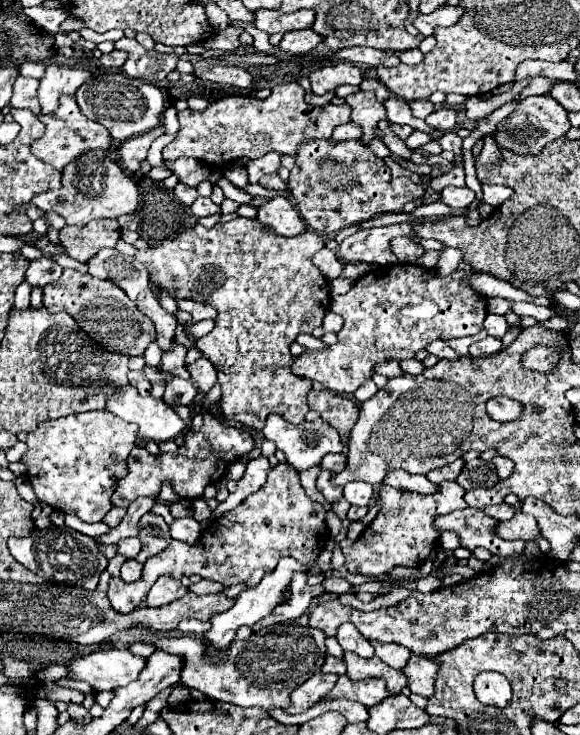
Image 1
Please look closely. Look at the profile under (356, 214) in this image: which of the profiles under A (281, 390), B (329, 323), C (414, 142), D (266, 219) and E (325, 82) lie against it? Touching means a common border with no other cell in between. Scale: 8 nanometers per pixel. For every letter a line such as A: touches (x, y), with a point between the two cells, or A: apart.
A: touches (317, 232)
B: apart
C: apart
D: touches (298, 212)
E: apart

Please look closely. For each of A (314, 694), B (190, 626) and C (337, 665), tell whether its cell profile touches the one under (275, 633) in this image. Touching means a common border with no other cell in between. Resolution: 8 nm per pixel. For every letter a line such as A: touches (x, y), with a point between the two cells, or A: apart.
A: touches (299, 685)
B: touches (192, 635)
C: touches (323, 662)

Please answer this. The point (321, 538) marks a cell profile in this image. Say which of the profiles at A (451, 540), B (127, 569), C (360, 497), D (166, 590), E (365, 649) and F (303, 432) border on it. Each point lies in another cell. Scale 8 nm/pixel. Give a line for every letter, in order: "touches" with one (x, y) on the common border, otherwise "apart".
A: apart
B: touches (133, 581)
C: apart
D: touches (154, 582)
E: apart
F: touches (292, 466)

